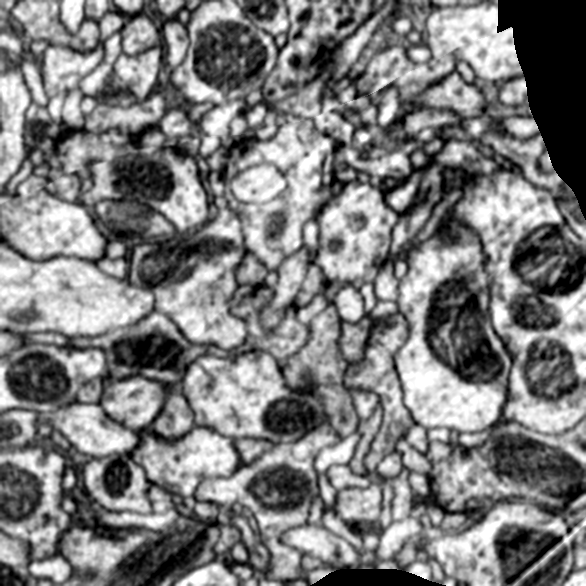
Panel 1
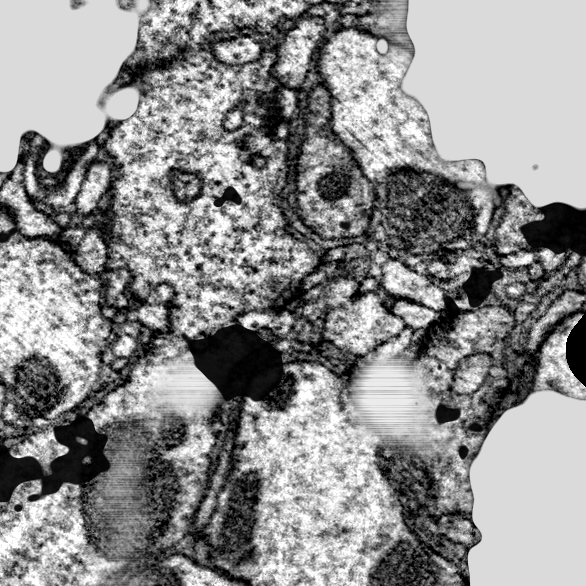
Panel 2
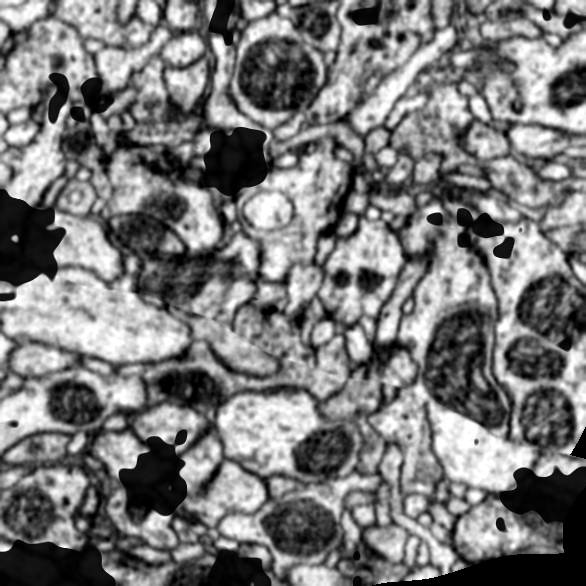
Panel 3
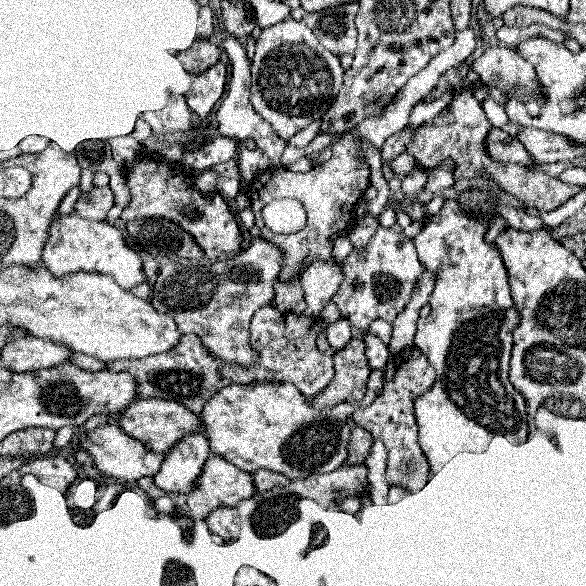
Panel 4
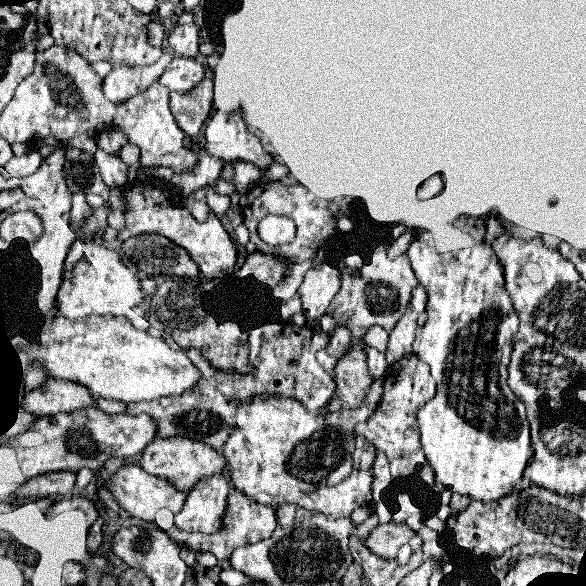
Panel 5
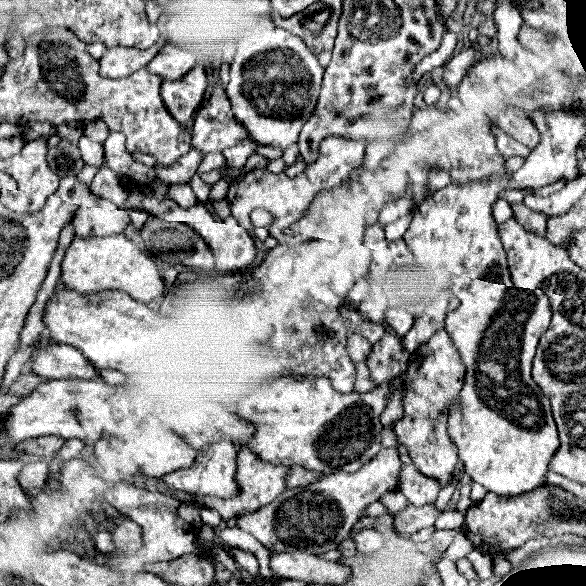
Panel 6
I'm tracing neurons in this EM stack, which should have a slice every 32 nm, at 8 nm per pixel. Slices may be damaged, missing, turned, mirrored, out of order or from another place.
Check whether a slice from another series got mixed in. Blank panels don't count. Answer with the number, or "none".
2

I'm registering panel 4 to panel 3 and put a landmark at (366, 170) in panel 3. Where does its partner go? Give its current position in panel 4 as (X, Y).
(382, 175)

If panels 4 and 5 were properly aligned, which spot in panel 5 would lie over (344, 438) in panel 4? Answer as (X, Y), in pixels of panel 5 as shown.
(345, 450)

